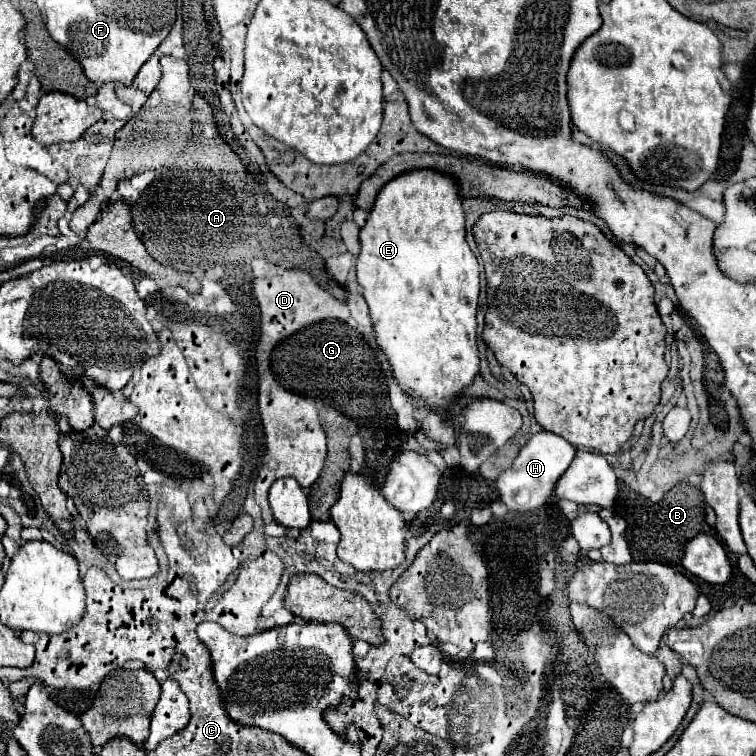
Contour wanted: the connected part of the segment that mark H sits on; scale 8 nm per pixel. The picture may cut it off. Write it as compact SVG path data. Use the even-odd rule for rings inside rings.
M549 431L535 433L519 449L517 457L513 459L513 465L497 477L495 485L497 485L499 499L513 511L533 511L533 509L543 507L545 503L551 501L551 497L555 493L555 485L557 485L559 477L571 465L573 455L575 455L575 447L571 443L567 443L563 437L549 433Z

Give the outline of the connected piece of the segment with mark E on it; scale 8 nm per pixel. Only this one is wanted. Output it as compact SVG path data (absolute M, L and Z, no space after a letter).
M413 169L405 171L399 177L393 177L377 195L375 205L359 233L361 239L361 253L357 257L357 281L363 287L363 297L369 305L369 315L373 321L373 329L377 333L377 343L393 363L393 373L397 383L407 387L407 393L413 397L421 397L427 401L427 405L435 411L439 411L445 417L451 417L449 403L459 395L459 391L475 379L479 373L479 357L477 357L477 343L475 343L475 313L477 313L477 297L479 297L479 263L473 251L469 249L469 243L465 239L465 211L463 211L463 197L461 197L461 185L455 177L435 171L435 169Z

